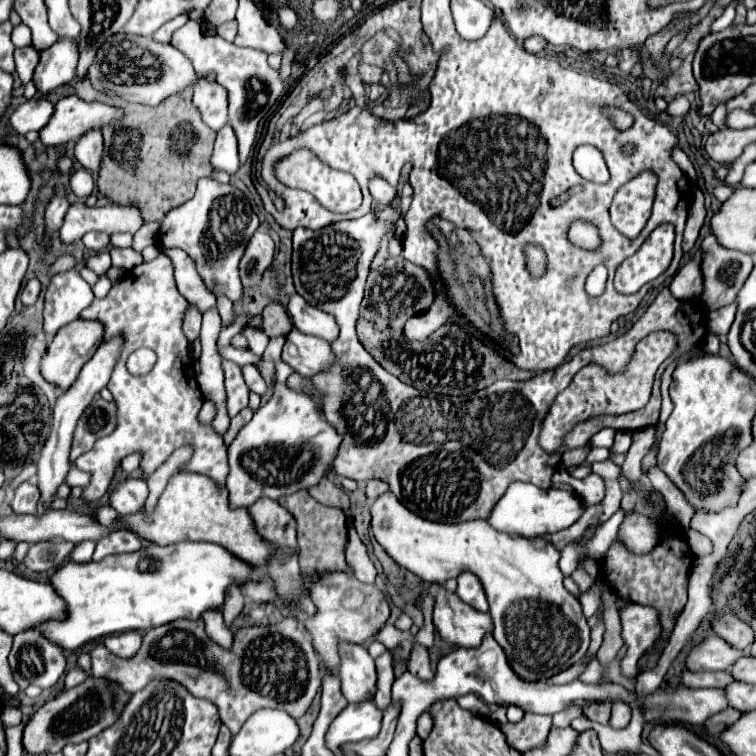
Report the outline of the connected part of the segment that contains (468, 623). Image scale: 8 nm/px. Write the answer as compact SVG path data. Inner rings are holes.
M432 585L430 593L436 599L434 627L442 639L458 647L476 649L486 633L492 633L492 617L488 613L464 605L460 597L446 591L442 585Z

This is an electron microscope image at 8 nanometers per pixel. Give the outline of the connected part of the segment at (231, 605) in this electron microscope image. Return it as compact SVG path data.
M238 587L228 589L228 601L226 601L224 609L222 609L226 627L230 627L230 625L236 621L236 617L238 617L240 611L242 611L242 607L244 607L244 595L240 593L240 589L238 589Z

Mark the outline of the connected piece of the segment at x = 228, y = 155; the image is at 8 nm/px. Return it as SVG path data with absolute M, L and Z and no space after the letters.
M224 125L218 131L218 137L216 137L216 143L214 143L214 153L212 153L212 165L216 169L228 171L230 175L234 175L240 167L238 141L236 141L236 133L230 125Z

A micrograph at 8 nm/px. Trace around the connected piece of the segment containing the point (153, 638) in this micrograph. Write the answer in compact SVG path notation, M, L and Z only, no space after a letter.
M284 619L270 627L242 627L234 637L230 651L222 651L208 641L204 621L176 621L148 629L140 651L132 659L112 655L104 645L90 651L92 675L116 681L124 691L136 693L150 681L174 681L194 697L206 699L218 707L220 721L236 735L244 721L262 707L278 707L300 719L312 705L320 689L318 657L310 639L300 631L294 619Z

